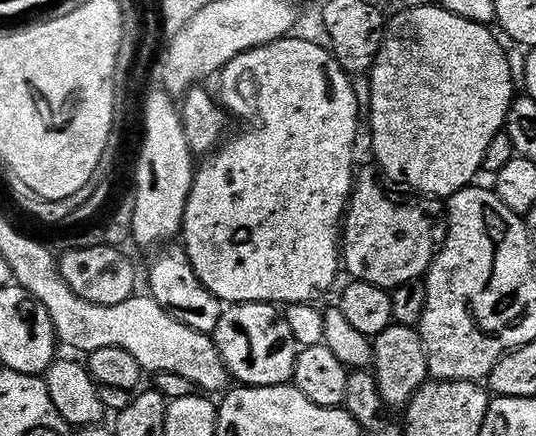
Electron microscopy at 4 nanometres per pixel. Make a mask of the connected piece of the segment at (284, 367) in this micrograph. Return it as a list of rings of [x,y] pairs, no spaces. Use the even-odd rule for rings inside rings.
[[[260,301],[231,304],[218,321],[212,340],[227,374],[233,380],[235,377],[239,386],[272,387],[293,382],[300,346],[277,304]]]

